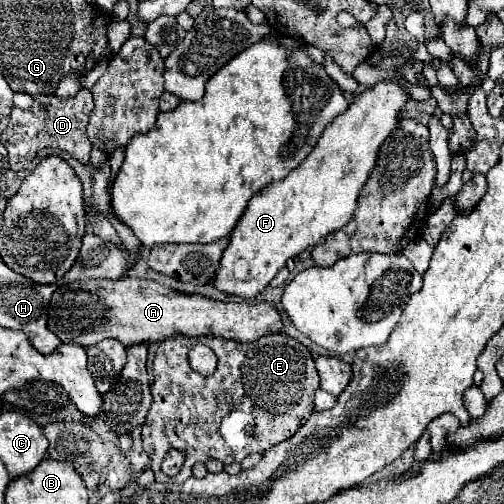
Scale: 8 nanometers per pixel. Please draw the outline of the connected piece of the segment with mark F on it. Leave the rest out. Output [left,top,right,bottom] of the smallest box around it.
[209,83,407,299]

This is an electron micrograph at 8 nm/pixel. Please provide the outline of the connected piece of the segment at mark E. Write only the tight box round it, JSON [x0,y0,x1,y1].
[143,335,319,483]

